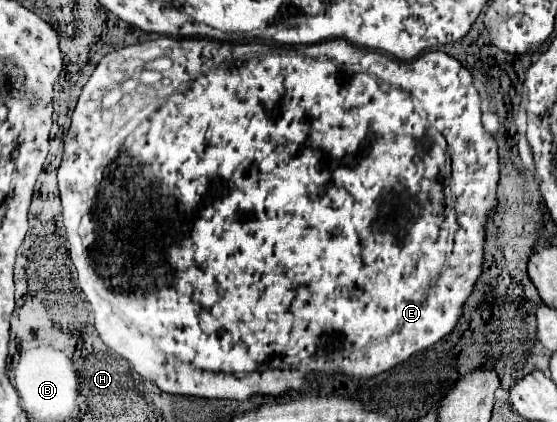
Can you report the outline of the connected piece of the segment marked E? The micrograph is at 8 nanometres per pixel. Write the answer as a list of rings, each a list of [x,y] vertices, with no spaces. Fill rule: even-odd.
[[[159,36],[159,37],[160,37],[160,38],[157,38],[157,39],[150,39],[150,40],[148,40],[148,41],[145,41],[145,42],[142,42],[142,43],[138,43],[138,44],[135,44],[135,45],[131,45],[131,46],[127,46],[127,47],[124,47],[124,48],[121,48],[121,49],[118,49],[118,50],[114,50],[114,51],[112,51],[112,52],[110,52],[110,53],[108,53],[108,54],[107,54],[107,55],[106,55],[106,56],[104,56],[104,57],[103,57],[103,58],[102,58],[102,59],[101,59],[101,60],[100,60],[100,62],[99,62],[99,64],[98,64],[98,65],[97,65],[97,66],[96,66],[96,68],[95,68],[95,71],[94,71],[94,72],[93,72],[93,74],[92,74],[92,76],[91,76],[91,77],[90,77],[90,79],[89,79],[89,80],[88,80],[88,82],[87,82],[87,83],[86,83],[86,84],[85,84],[85,86],[84,86],[84,87],[83,87],[83,89],[82,89],[82,93],[81,93],[81,95],[80,95],[80,97],[79,97],[79,99],[78,99],[78,102],[77,102],[77,105],[76,105],[76,107],[75,107],[75,109],[74,109],[74,112],[73,112],[73,114],[72,114],[72,119],[71,119],[71,125],[70,125],[70,130],[68,130],[68,132],[67,132],[67,134],[66,134],[66,138],[64,138],[64,156],[62,156],[62,164],[60,164],[60,168],[58,168],[58,171],[57,171],[57,183],[58,183],[58,188],[60,188],[60,200],[62,200],[62,216],[64,216],[64,226],[66,226],[66,242],[68,242],[68,252],[70,252],[70,258],[72,258],[72,262],[74,262],[74,266],[76,266],[76,270],[78,270],[78,282],[80,282],[80,288],[82,288],[82,292],[84,292],[84,294],[86,294],[86,298],[88,298],[88,302],[90,302],[90,304],[92,304],[92,308],[94,308],[94,318],[96,318],[96,332],[98,332],[98,334],[100,334],[100,338],[102,338],[102,342],[104,342],[104,344],[106,344],[106,346],[108,346],[108,348],[110,348],[110,350],[114,350],[114,352],[116,352],[116,354],[120,354],[120,356],[122,356],[122,358],[126,358],[126,360],[128,360],[128,362],[130,362],[130,364],[132,364],[132,368],[134,368],[134,370],[136,370],[136,372],[138,372],[138,374],[140,374],[140,376],[142,376],[142,378],[148,378],[148,380],[150,380],[150,382],[154,382],[154,384],[156,384],[156,386],[158,386],[158,388],[160,388],[160,390],[162,390],[162,392],[168,392],[168,394],[180,394],[180,396],[198,396],[198,398],[226,398],[226,400],[248,400],[248,398],[252,398],[252,396],[256,396],[256,394],[262,394],[262,396],[282,396],[282,394],[284,394],[284,392],[288,392],[288,390],[296,390],[296,392],[300,392],[300,390],[306,390],[306,388],[308,388],[308,386],[310,386],[310,380],[308,380],[308,376],[310,376],[310,374],[312,374],[312,376],[314,376],[314,380],[316,380],[316,384],[332,384],[332,382],[334,382],[334,380],[336,380],[336,376],[338,376],[338,374],[344,374],[344,376],[348,376],[348,378],[352,378],[352,380],[362,380],[362,378],[372,378],[372,376],[378,376],[378,374],[382,374],[382,372],[386,372],[386,370],[390,370],[390,368],[394,368],[394,366],[396,366],[396,364],[400,364],[400,362],[404,362],[404,360],[406,360],[406,358],[410,358],[410,356],[412,356],[412,354],[416,354],[416,352],[420,352],[420,350],[426,350],[426,348],[428,348],[428,346],[432,346],[432,344],[436,344],[436,342],[438,342],[438,340],[442,340],[442,338],[444,338],[444,336],[446,336],[446,334],[450,334],[450,330],[452,330],[452,328],[454,328],[454,326],[456,326],[456,322],[458,322],[458,318],[460,318],[460,314],[462,314],[462,306],[464,306],[464,302],[466,302],[466,300],[468,300],[468,296],[470,296],[470,292],[472,292],[472,288],[474,288],[474,284],[476,284],[476,280],[478,280],[478,276],[480,276],[480,270],[482,270],[482,254],[484,254],[484,252],[482,252],[482,248],[484,248],[484,224],[486,224],[486,218],[488,218],[488,214],[490,214],[490,212],[492,212],[492,210],[494,210],[494,208],[496,208],[496,204],[498,204],[498,202],[496,202],[496,186],[498,186],[498,146],[496,146],[496,140],[494,140],[494,136],[492,136],[492,134],[490,134],[490,132],[486,132],[486,130],[484,130],[484,126],[482,126],[482,122],[480,122],[480,96],[478,96],[478,92],[476,92],[476,88],[474,88],[474,84],[472,84],[472,76],[470,76],[470,72],[468,72],[468,70],[466,70],[466,68],[464,68],[464,66],[462,66],[462,64],[460,64],[460,62],[458,62],[458,60],[456,60],[456,58],[452,58],[452,56],[448,56],[448,54],[444,54],[444,52],[424,52],[424,54],[422,54],[422,56],[418,56],[418,58],[414,58],[414,60],[406,60],[406,62],[402,62],[402,60],[398,60],[398,58],[392,58],[392,56],[386,56],[386,54],[380,54],[380,52],[372,52],[372,50],[362,50],[362,48],[358,48],[358,46],[354,46],[354,44],[350,44],[350,42],[346,42],[346,40],[340,40],[340,38],[336,38],[336,40],[326,40],[326,41],[324,41],[324,42],[320,42],[320,43],[318,43],[318,44],[310,44],[310,45],[301,45],[301,48],[300,48],[300,47],[295,47],[295,48],[293,48],[293,49],[289,49],[289,50],[288,50],[288,48],[284,48],[284,50],[282,50],[282,48],[276,48],[276,46],[268,46],[268,44],[222,44],[222,42],[216,42],[216,40],[208,40],[208,38],[171,38],[171,37],[170,37],[170,36]],[[159,81],[163,81],[163,83],[166,83],[166,84],[167,84],[167,85],[168,85],[168,87],[169,87],[169,88],[168,88],[168,89],[169,89],[169,90],[167,90],[167,91],[158,91],[158,90],[156,90],[156,91],[155,91],[155,83],[156,83],[156,82],[159,82]]]

